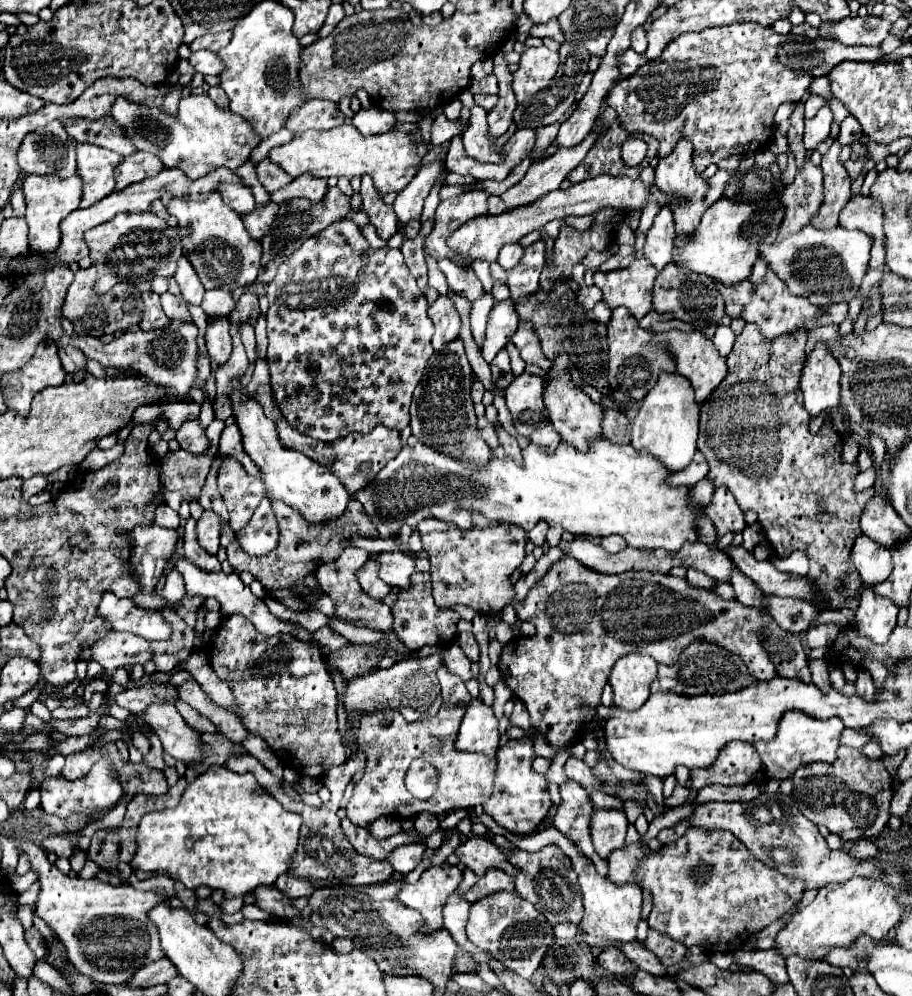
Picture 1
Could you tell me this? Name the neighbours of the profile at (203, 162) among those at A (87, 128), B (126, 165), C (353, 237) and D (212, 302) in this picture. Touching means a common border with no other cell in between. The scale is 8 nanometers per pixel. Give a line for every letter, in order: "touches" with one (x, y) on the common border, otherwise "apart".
A: touches (123, 132)
B: touches (156, 156)
C: apart
D: apart

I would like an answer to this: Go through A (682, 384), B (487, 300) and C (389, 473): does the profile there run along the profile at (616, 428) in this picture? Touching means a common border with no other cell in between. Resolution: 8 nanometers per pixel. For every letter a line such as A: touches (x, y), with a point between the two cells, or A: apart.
A: touches (629, 430)
B: apart
C: touches (614, 441)

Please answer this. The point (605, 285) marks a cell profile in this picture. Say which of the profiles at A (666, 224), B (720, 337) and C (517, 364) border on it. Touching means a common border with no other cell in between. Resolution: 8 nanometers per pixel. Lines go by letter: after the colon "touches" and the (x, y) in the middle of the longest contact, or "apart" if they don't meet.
A: touches (650, 262)
B: apart
C: apart

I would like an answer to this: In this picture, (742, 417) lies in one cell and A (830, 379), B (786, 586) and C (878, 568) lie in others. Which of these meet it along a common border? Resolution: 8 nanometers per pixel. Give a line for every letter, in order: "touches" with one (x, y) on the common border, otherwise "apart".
A: touches (800, 370)
B: touches (809, 584)
C: touches (852, 561)

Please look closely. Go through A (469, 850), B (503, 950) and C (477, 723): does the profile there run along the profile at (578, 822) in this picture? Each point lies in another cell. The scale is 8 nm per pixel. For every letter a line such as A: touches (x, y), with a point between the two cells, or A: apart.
A: apart
B: apart
C: apart

